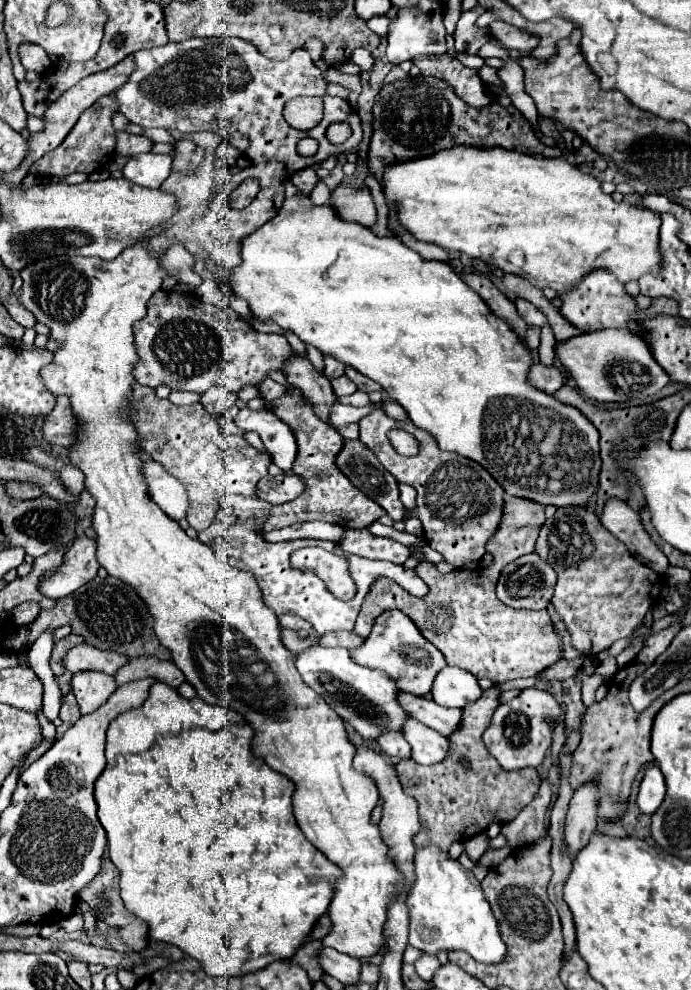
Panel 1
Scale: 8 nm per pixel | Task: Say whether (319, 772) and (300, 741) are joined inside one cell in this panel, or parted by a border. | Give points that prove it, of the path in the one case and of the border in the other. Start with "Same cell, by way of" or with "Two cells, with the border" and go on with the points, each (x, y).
Same cell, by way of (309, 756)

